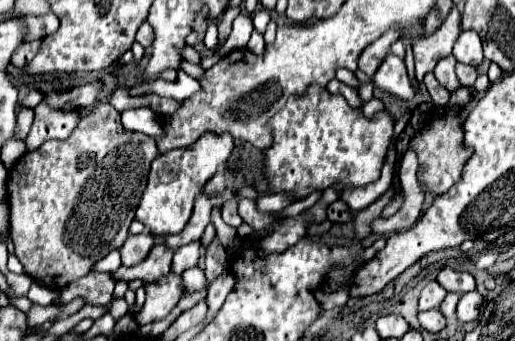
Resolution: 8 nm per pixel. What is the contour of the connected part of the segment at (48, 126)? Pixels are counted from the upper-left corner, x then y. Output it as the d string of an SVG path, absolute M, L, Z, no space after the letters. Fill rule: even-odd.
M40 102L34 108L34 124L26 138L26 152L38 150L46 140L64 140L72 134L78 124L78 110L54 110L48 104Z

